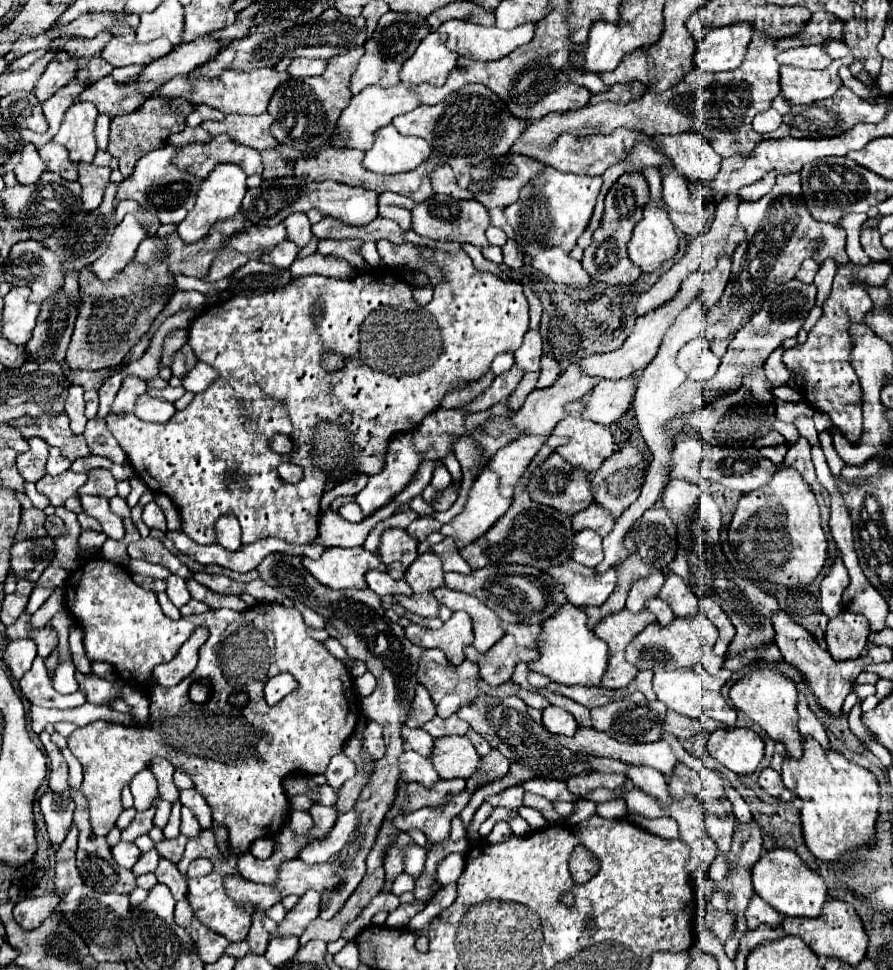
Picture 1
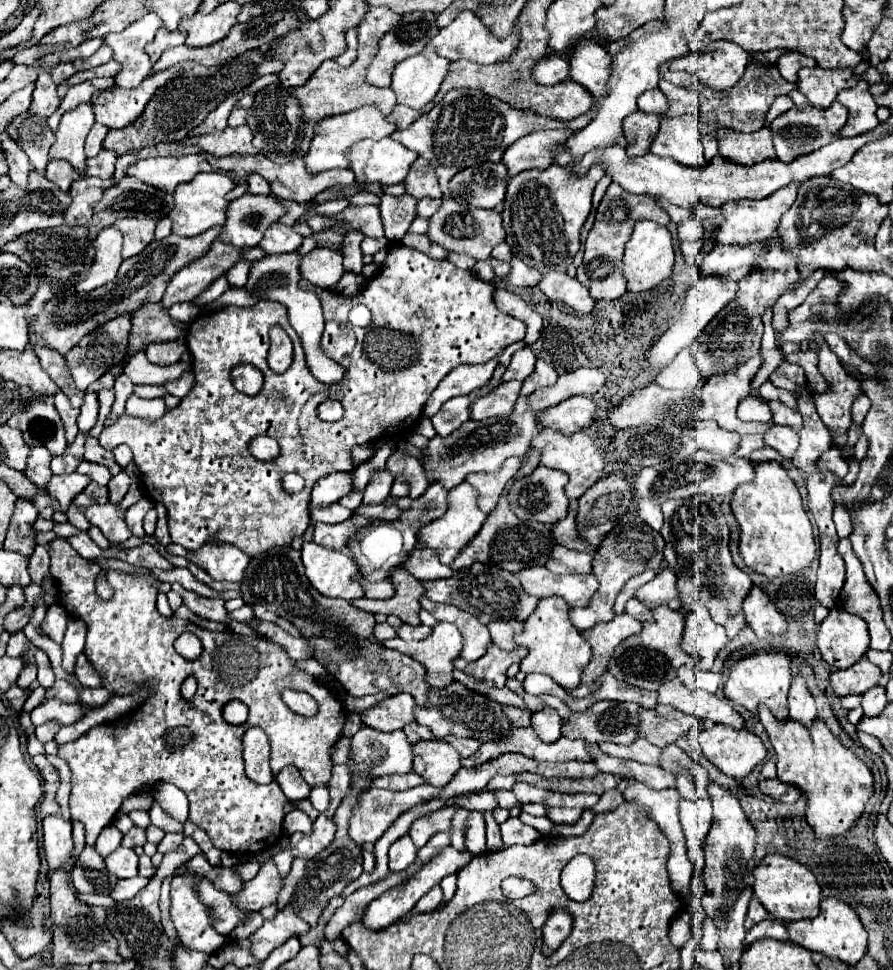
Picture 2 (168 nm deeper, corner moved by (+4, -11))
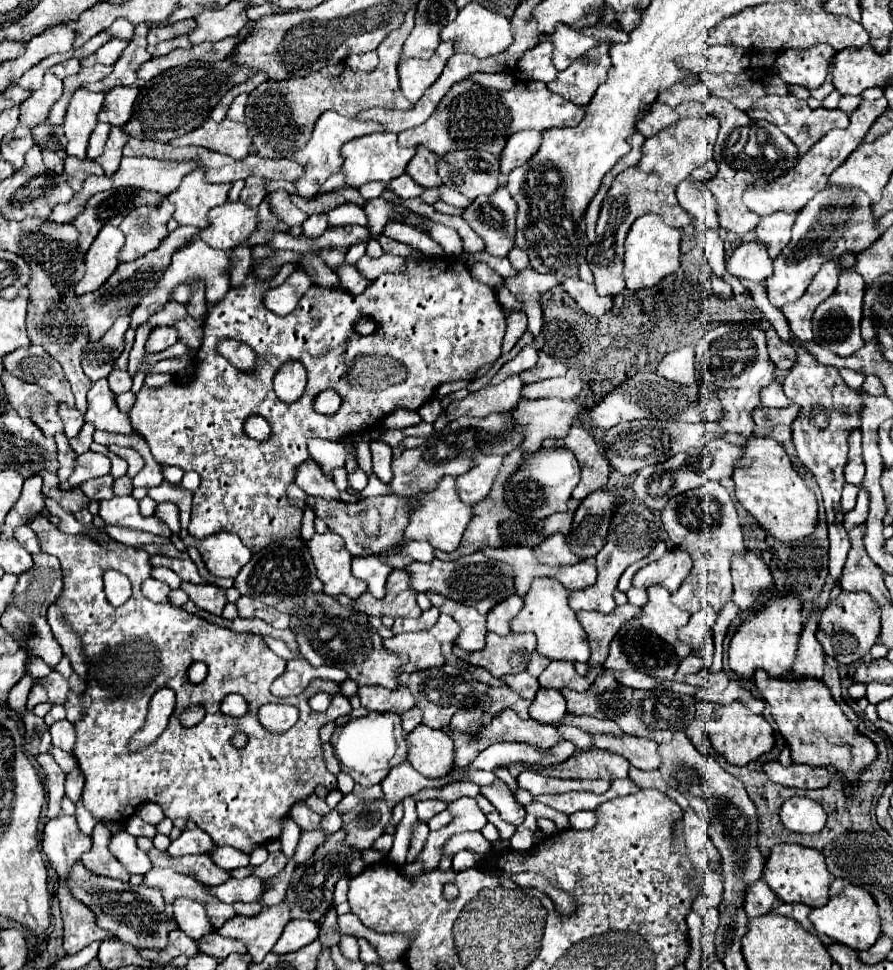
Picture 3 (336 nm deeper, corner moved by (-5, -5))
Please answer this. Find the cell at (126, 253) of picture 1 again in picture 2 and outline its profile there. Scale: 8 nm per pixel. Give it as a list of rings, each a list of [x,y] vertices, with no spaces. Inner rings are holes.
[[[114,226],[102,228],[94,240],[94,250],[94,264],[86,280],[76,284],[78,292],[90,292],[116,278],[116,270],[122,264],[122,234]]]

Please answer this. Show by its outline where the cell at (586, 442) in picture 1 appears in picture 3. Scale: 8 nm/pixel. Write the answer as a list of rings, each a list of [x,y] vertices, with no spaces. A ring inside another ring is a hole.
[[[581,424],[571,426],[567,438],[561,438],[561,440],[547,438],[543,442],[543,448],[569,448],[575,454],[575,458],[579,460],[581,480],[573,490],[573,498],[583,500],[587,494],[591,494],[593,490],[599,490],[607,484],[611,464],[599,452],[593,434],[587,428],[583,428]]]

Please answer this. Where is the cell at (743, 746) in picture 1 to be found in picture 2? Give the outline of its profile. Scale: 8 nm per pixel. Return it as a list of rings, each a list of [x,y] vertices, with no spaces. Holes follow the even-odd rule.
[[[712,724],[700,732],[700,746],[706,758],[724,774],[740,780],[758,762],[766,758],[766,746],[762,740],[742,728],[734,730],[726,724]]]

